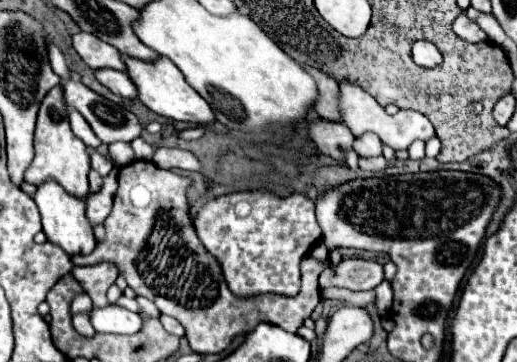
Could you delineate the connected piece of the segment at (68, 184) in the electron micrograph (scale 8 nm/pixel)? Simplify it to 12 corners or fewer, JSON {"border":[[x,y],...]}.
{"border":[[63,88],[49,90],[25,180],[89,196],[87,146],[71,132]]}

